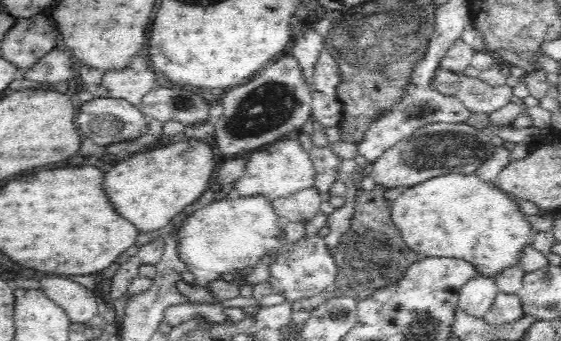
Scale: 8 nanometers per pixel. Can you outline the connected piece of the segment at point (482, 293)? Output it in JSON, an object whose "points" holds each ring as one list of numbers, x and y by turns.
{"points":[[478,275,463,284,459,292,457,308,470,314,470,316,483,318,490,310,498,291,492,277]]}

